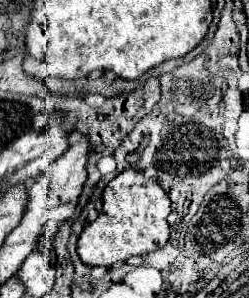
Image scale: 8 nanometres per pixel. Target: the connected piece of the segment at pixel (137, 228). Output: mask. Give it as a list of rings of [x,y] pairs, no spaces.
[[[137,169],[121,171],[103,189],[103,207],[97,219],[87,223],[79,235],[79,259],[89,267],[111,267],[117,261],[127,261],[133,255],[147,255],[163,247],[169,239],[169,213],[171,201],[155,179],[145,179]]]

